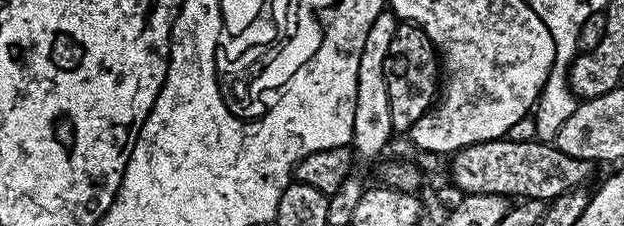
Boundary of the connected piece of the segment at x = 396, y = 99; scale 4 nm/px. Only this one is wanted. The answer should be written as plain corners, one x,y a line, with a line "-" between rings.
398,25
395,40
387,48
385,61
387,96
391,96
391,124
394,131
407,132
434,105
439,94
439,55
421,26

